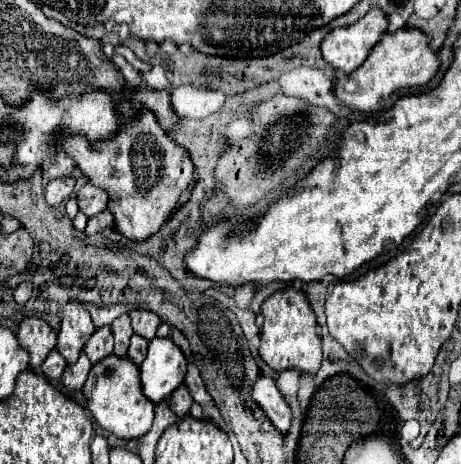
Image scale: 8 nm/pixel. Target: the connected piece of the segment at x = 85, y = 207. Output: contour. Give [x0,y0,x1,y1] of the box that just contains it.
[78,184,108,218]

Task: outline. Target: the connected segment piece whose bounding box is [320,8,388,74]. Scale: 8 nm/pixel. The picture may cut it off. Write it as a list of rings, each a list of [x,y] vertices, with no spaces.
[[[372,8],[364,18],[350,26],[334,28],[320,44],[324,60],[344,74],[352,74],[368,58],[388,28],[384,12]]]

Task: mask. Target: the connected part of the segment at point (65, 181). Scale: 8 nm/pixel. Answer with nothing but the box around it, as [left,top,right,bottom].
[45,178,76,206]

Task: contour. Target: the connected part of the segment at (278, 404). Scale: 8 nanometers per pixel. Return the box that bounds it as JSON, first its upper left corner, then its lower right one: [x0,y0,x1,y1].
[252,376,292,434]

